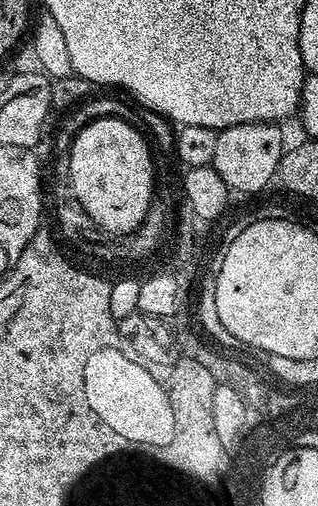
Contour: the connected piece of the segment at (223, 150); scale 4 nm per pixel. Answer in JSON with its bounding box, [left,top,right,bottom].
[212,121,284,193]

